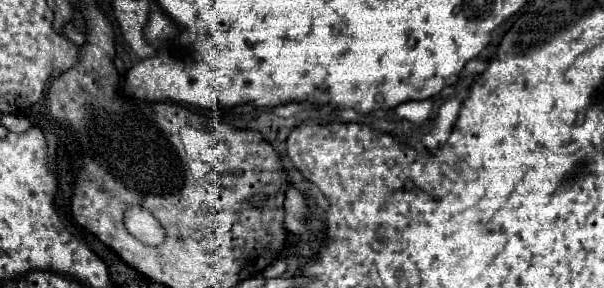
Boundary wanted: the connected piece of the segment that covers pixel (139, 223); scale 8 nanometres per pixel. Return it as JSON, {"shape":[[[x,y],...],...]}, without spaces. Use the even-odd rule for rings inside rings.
{"shape":[[[139,206],[127,208],[125,226],[135,238],[139,238],[145,244],[161,244],[165,240],[165,230],[159,224],[159,220]]]}

